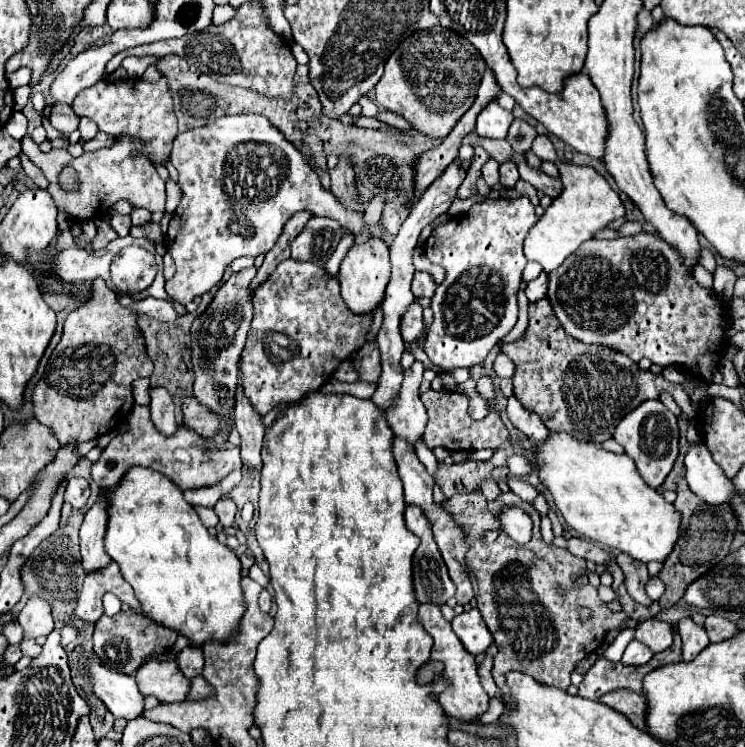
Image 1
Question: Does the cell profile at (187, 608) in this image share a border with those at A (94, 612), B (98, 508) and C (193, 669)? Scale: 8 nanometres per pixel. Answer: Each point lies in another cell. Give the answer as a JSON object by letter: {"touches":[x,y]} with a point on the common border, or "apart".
{"A":{"touches":[128,583]},"B":{"touches":[106,526]},"C":{"touches":[194,646]}}

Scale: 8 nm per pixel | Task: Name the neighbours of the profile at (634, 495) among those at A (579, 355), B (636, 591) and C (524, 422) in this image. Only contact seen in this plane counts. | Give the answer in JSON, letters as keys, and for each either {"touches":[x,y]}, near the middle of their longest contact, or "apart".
{"A":{"touches":[576,438]},"B":{"touches":[631,557]},"C":{"touches":[544,441]}}

